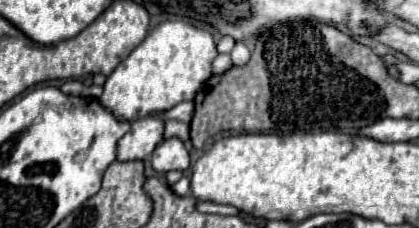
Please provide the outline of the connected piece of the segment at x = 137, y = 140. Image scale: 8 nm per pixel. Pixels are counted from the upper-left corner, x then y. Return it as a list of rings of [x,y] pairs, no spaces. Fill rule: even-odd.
[[[140,118],[132,122],[130,132],[118,142],[118,160],[142,160],[154,152],[154,148],[164,140],[164,120],[162,118]]]

